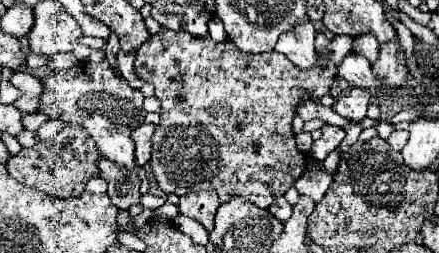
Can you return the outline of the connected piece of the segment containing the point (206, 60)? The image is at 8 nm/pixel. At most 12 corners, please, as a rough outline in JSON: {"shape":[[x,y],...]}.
{"shape":[[164,30],[136,52],[162,100],[164,194],[268,208],[306,174],[292,114],[328,66]]}

